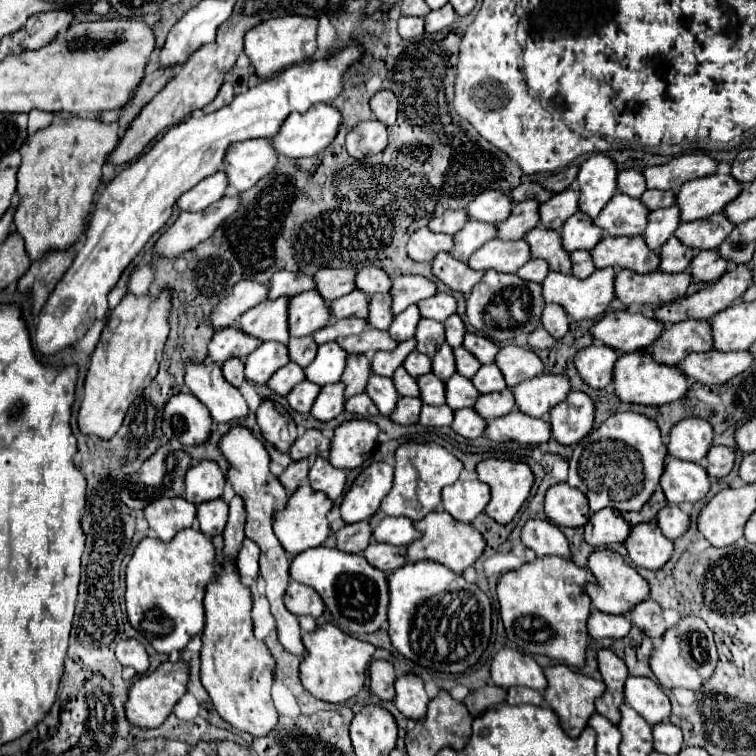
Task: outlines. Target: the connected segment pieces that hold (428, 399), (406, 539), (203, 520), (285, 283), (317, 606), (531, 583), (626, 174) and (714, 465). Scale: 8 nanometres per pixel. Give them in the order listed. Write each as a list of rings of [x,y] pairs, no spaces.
[[[427,373],[427,375],[421,375],[417,381],[419,381],[419,387],[421,387],[423,403],[429,403],[429,405],[443,405],[445,403],[441,379],[435,379],[435,375]]]
[[[385,517],[373,529],[373,541],[389,545],[409,545],[419,539],[419,531],[413,527],[413,521],[407,517]]]
[[[219,497],[215,503],[199,503],[197,519],[201,523],[201,531],[207,535],[219,535],[227,523],[227,503]]]
[[[279,271],[269,281],[269,299],[277,299],[281,295],[297,295],[301,291],[315,289],[315,279],[303,273]]]
[[[291,581],[287,587],[285,605],[289,607],[289,611],[293,615],[311,615],[311,617],[319,617],[325,609],[317,591],[307,585],[301,585],[297,581]]]
[[[537,557],[501,575],[497,581],[497,599],[507,637],[525,653],[547,655],[565,665],[583,667],[589,639],[585,623],[591,611],[591,599],[583,593],[587,581],[593,581],[591,571],[563,557]]]
[[[635,169],[621,171],[619,177],[617,177],[617,185],[619,185],[619,191],[621,193],[627,193],[631,197],[639,197],[647,189],[647,183],[643,179],[643,173],[641,171],[635,171]]]
[[[713,445],[705,457],[709,477],[725,477],[735,463],[735,451],[725,445]]]

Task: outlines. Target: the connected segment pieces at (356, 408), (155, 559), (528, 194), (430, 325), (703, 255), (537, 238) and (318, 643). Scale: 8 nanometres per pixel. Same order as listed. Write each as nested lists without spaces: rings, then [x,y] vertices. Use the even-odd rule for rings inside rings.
[[[361,393],[361,395],[355,395],[355,397],[347,399],[345,409],[349,413],[357,413],[357,415],[363,415],[363,417],[379,415],[379,409],[375,407],[375,403],[371,403],[371,397],[367,393]]]
[[[183,529],[175,539],[171,541],[161,541],[155,537],[143,537],[139,545],[133,551],[133,557],[125,569],[125,601],[127,601],[127,615],[129,623],[153,645],[157,653],[171,653],[173,649],[181,651],[191,635],[197,635],[203,631],[205,617],[203,617],[203,593],[205,585],[213,579],[215,575],[215,549],[209,537],[205,537],[197,529]]]
[[[521,183],[519,187],[515,187],[513,191],[511,191],[511,199],[515,201],[515,203],[519,203],[519,201],[525,201],[525,199],[537,199],[537,201],[547,201],[547,199],[551,199],[553,197],[553,193],[551,191],[547,191],[545,187],[541,187],[539,183]]]
[[[421,319],[417,325],[415,339],[417,339],[417,351],[433,357],[435,351],[445,341],[443,339],[443,323],[439,323],[435,319]]]
[[[701,251],[691,261],[691,275],[699,281],[717,281],[731,263],[719,255],[719,251]]]
[[[537,225],[527,233],[527,243],[531,247],[531,255],[545,259],[551,271],[571,273],[571,259],[569,253],[563,251],[559,231],[551,231],[543,225]]]
[[[333,623],[317,625],[315,631],[303,635],[305,655],[299,659],[299,677],[303,687],[317,699],[329,703],[343,703],[355,697],[365,683],[365,669],[375,653],[375,647],[367,641],[343,633]]]

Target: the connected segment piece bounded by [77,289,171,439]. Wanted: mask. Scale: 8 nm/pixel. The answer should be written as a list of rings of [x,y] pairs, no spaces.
[[[165,289],[157,297],[141,295],[135,297],[127,293],[121,303],[111,309],[111,317],[117,317],[117,329],[105,329],[95,351],[91,353],[91,363],[85,375],[85,397],[79,409],[79,429],[83,435],[97,435],[101,439],[111,439],[125,415],[129,405],[143,395],[157,375],[157,367],[163,355],[163,345],[169,335],[169,307],[171,291]]]

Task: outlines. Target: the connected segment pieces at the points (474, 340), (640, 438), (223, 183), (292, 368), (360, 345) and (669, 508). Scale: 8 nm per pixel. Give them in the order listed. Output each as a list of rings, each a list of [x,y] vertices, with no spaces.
[[[467,333],[463,347],[467,347],[481,363],[493,363],[495,355],[499,353],[499,347],[493,341],[489,341],[487,337],[477,335],[477,333]]]
[[[635,411],[613,413],[599,429],[591,431],[577,443],[569,459],[567,483],[571,487],[579,487],[587,495],[591,511],[599,511],[603,507],[617,511],[639,511],[659,487],[665,453],[667,449],[655,421]]]
[[[217,171],[215,175],[209,175],[207,179],[199,181],[191,191],[183,193],[179,197],[177,207],[181,211],[201,211],[219,201],[225,193],[225,187],[227,187],[227,177],[223,171]]]
[[[287,363],[285,367],[281,367],[279,371],[273,373],[273,377],[267,381],[267,385],[279,393],[279,395],[287,395],[297,383],[301,383],[305,379],[303,375],[303,369],[297,365],[297,363]]]
[[[369,327],[367,331],[351,337],[337,339],[337,343],[347,351],[347,353],[365,353],[371,355],[375,351],[393,351],[397,343],[391,339],[389,331],[379,331]]]
[[[665,505],[657,515],[657,525],[667,539],[677,539],[689,529],[689,515],[677,505]]]

